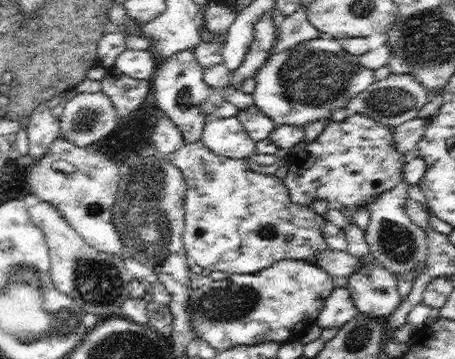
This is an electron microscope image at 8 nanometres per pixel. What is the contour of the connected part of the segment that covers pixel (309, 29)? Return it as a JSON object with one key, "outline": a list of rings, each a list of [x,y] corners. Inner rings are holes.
{"outline":[[[305,8],[295,10],[291,16],[285,16],[283,22],[277,26],[277,40],[275,40],[269,56],[285,52],[285,50],[289,50],[289,48],[293,48],[293,46],[297,46],[301,42],[315,40],[319,36],[321,34],[307,22]]]}

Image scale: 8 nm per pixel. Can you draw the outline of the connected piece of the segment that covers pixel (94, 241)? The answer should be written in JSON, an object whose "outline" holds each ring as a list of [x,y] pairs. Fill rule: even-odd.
{"outline":[[[57,138],[51,144],[49,152],[33,164],[27,180],[31,186],[31,194],[39,200],[55,204],[63,212],[69,226],[75,228],[75,232],[79,232],[87,244],[97,250],[113,252],[121,258],[127,258],[119,232],[115,230],[115,224],[111,220],[117,198],[117,184],[121,180],[119,164],[115,160],[105,158],[105,154],[93,148],[75,148],[73,144]]]}

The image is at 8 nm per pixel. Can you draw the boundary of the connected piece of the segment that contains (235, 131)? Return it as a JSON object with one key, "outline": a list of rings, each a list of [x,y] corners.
{"outline":[[[221,118],[205,122],[199,142],[211,152],[225,158],[243,160],[245,156],[255,154],[255,142],[247,136],[237,118]]]}

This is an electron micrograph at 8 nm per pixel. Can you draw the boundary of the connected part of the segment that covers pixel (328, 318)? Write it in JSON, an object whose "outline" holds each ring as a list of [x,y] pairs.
{"outline":[[[335,288],[333,294],[325,300],[325,306],[321,314],[317,316],[317,326],[321,330],[325,328],[341,328],[345,322],[353,320],[359,314],[359,310],[353,304],[353,298],[349,298],[347,288]]]}

